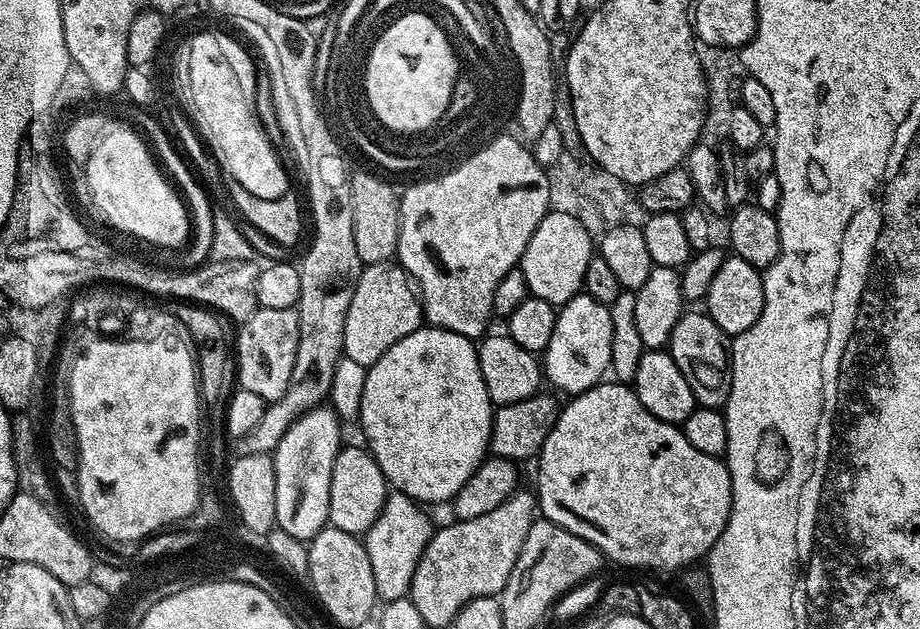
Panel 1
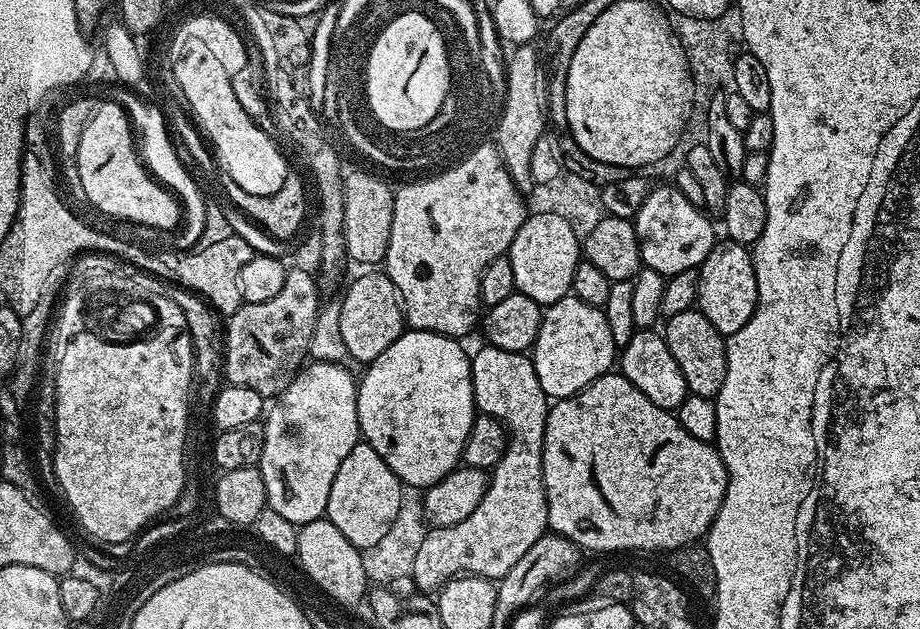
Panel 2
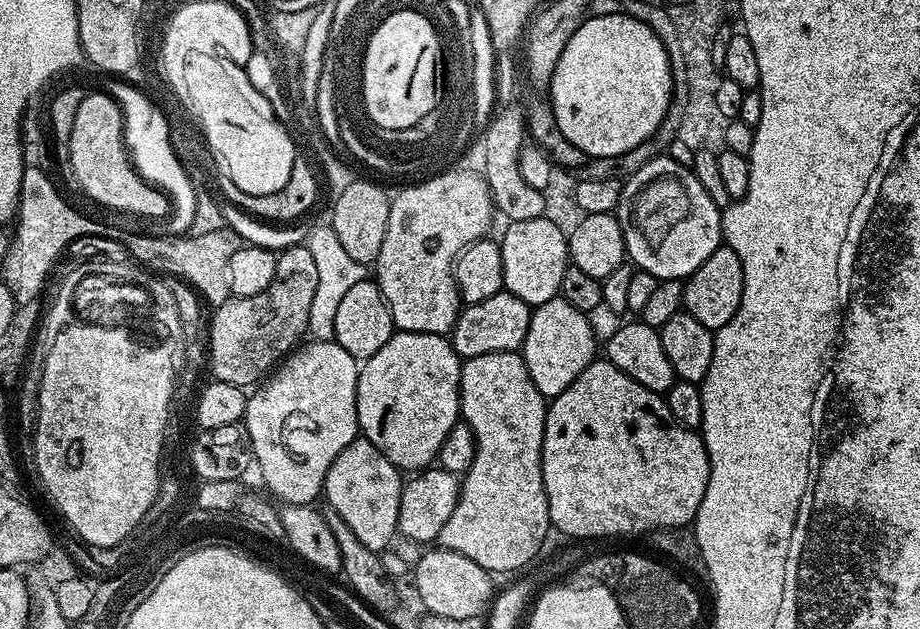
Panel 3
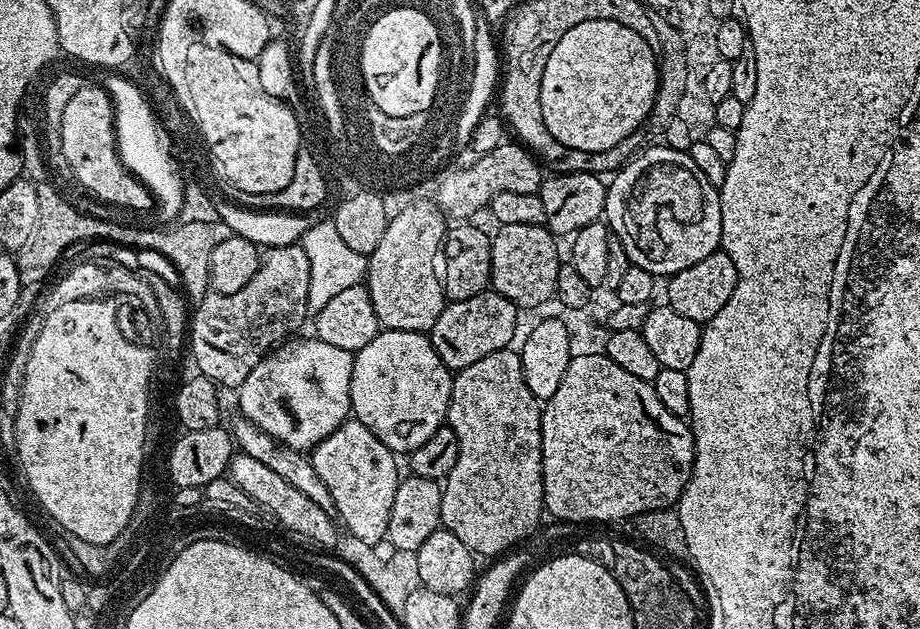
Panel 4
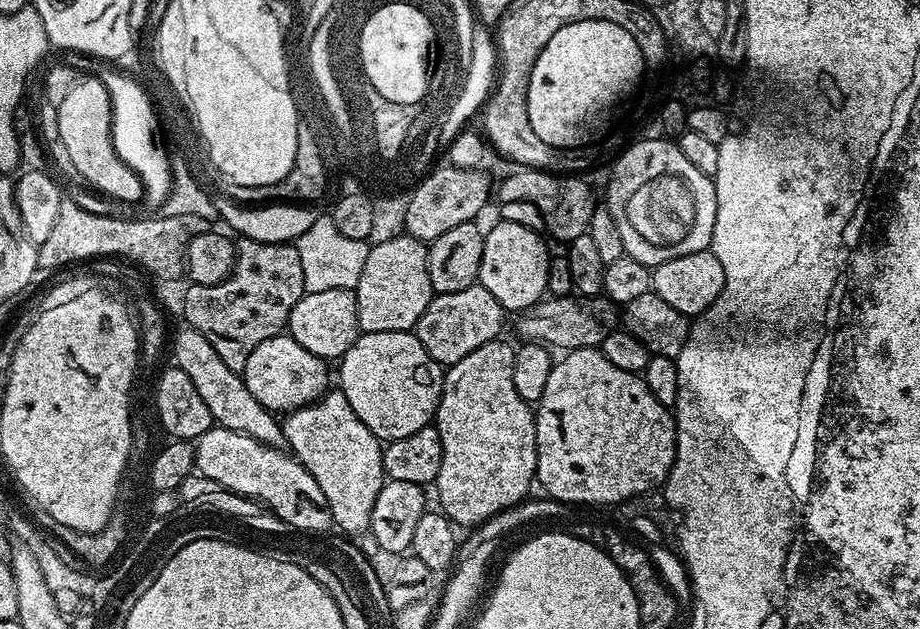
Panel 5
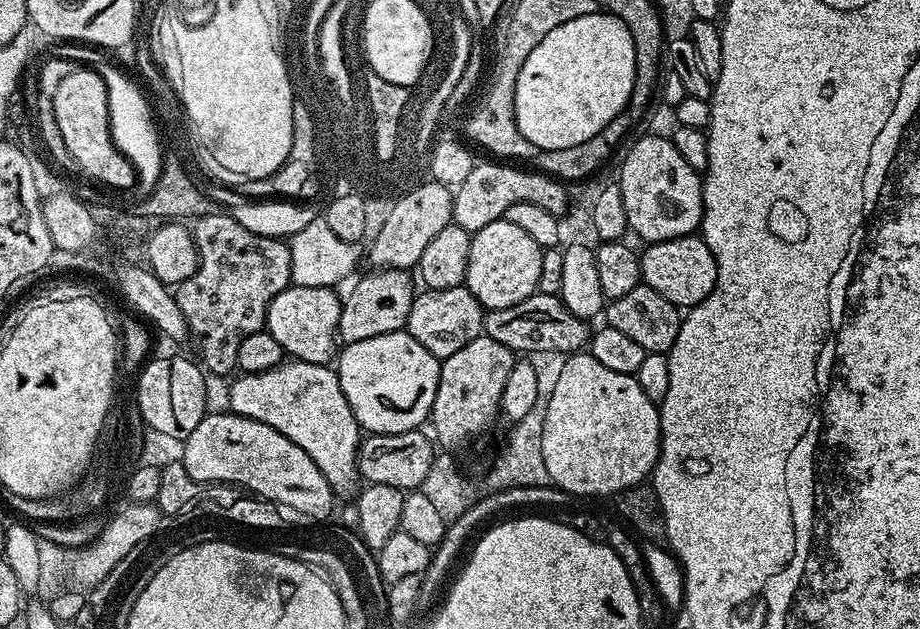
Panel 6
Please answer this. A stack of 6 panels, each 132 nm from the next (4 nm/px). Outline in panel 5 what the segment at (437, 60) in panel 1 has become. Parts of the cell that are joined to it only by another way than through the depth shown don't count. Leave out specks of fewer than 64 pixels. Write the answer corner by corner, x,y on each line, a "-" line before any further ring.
396,2
383,3
384,12
378,12
374,7
367,13
359,32
364,35
364,65
366,74
371,77
367,87
379,99
417,100
420,92
424,92
424,59
429,51
430,22
424,21
420,13
399,8

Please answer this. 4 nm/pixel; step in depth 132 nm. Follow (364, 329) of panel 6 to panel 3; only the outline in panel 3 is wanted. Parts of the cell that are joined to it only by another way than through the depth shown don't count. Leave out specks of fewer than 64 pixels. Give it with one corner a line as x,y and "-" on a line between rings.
479,171
469,175
446,176
415,191
391,198
390,218
382,250
374,265
374,279
392,315
392,323
401,332
425,332
435,336
451,333
462,311
460,291
456,289
454,265
467,244
481,239
492,224
492,195

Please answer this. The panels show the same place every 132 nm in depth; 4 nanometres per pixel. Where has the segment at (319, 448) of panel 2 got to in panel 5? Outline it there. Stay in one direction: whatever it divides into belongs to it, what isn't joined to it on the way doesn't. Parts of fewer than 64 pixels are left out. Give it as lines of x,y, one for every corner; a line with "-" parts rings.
287,333
268,338
254,348
242,373
246,388
262,407
274,414
286,414
296,408
315,403
329,387
327,361
310,354

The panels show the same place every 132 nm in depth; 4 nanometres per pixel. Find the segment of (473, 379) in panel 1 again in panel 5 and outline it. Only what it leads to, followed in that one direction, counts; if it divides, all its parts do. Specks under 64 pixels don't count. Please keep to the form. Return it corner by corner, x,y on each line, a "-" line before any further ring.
366,332
356,337
350,350
338,361
340,367
339,391
350,402
354,414
382,442
406,438
433,423
436,407
440,405
440,395
444,389
445,369
422,346
411,332

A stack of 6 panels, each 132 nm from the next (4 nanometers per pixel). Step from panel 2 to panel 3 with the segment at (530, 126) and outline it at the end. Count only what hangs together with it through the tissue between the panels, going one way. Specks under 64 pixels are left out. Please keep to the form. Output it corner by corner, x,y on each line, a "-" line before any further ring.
508,108
497,120
487,121
482,132
484,138
484,168
482,175
492,195
492,207
497,213
505,216
508,222
530,222
530,218
538,218
544,214
544,194
541,189
534,186
526,186
526,178
520,173
520,151
526,147
526,121
525,113
516,108

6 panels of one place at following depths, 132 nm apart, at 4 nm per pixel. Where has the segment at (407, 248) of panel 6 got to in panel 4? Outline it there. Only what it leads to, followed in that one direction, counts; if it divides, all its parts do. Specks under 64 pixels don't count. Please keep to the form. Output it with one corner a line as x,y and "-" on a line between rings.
502,142
494,150
477,155
473,164
471,161
461,172
444,180
440,195
435,198
434,203
449,221
464,222
471,217
468,215
472,212
472,196
476,200
487,202
492,200
494,194
502,192
527,196
535,196
539,193
542,175
540,176
541,165
537,157
519,142
508,143

